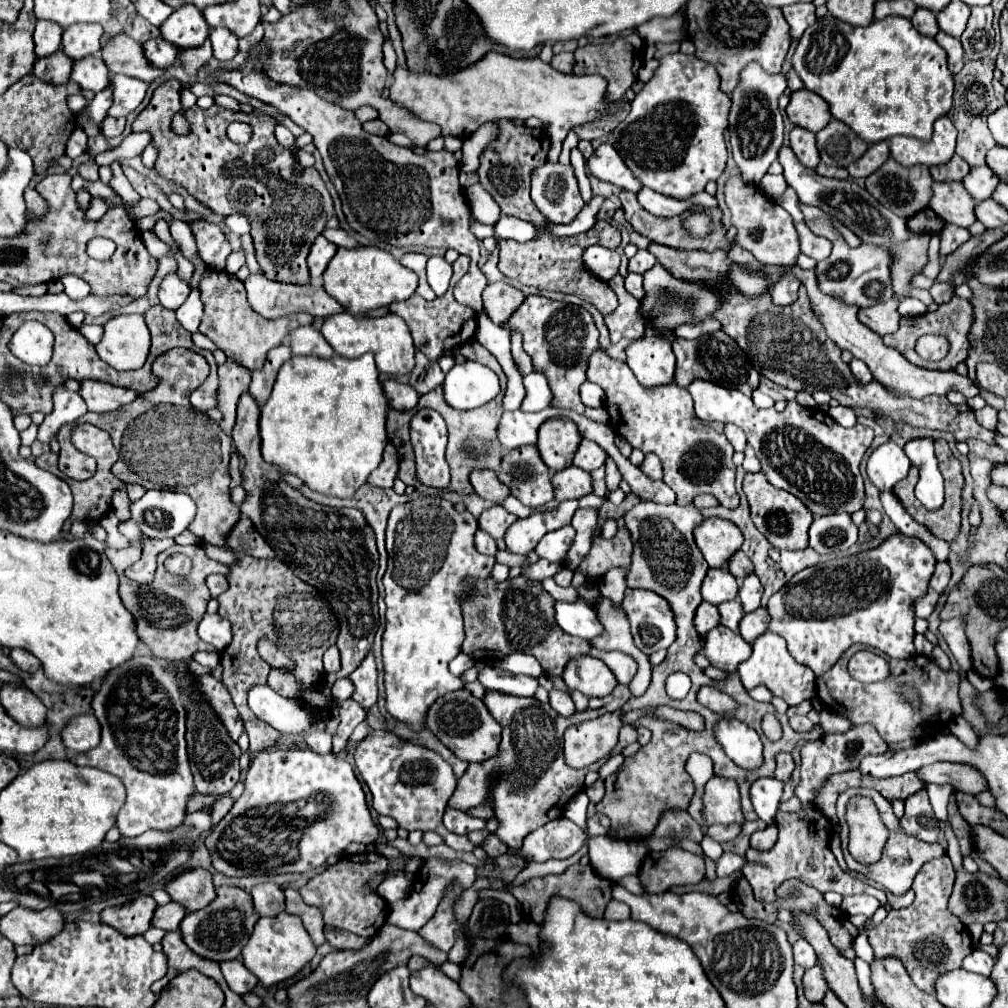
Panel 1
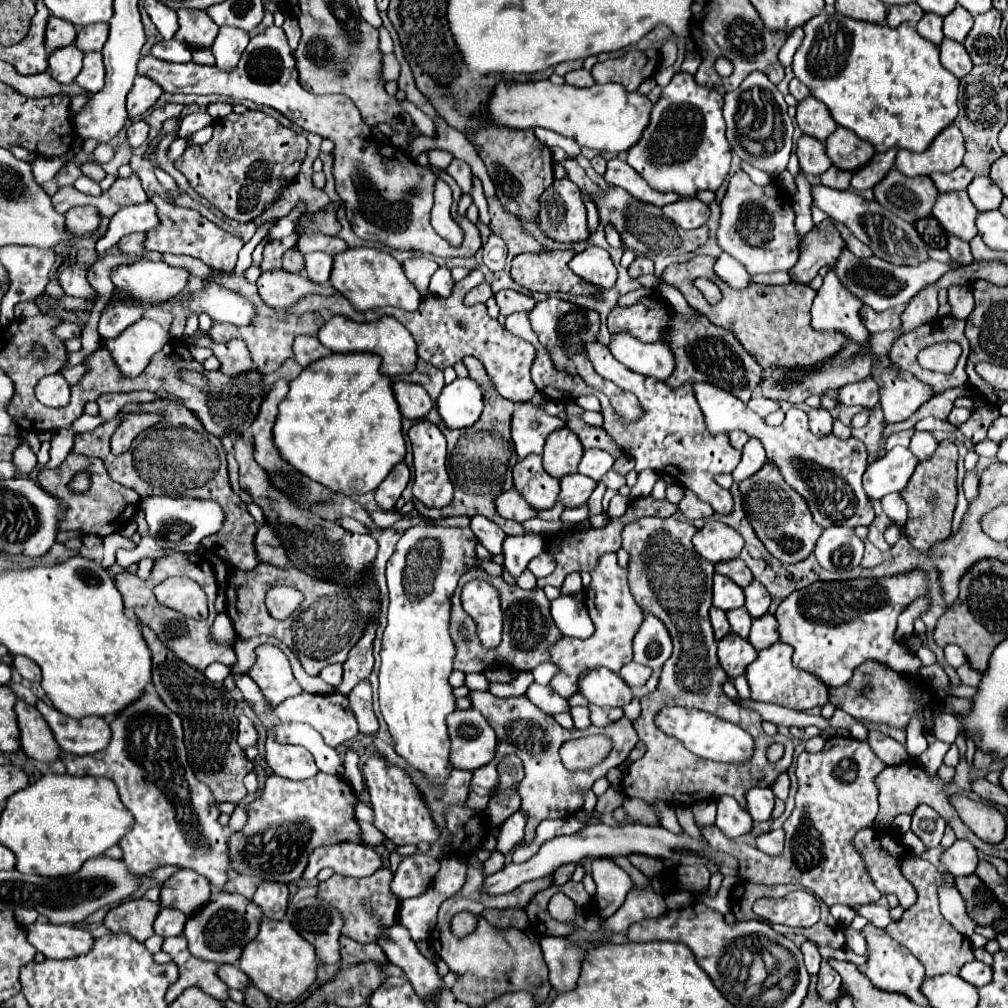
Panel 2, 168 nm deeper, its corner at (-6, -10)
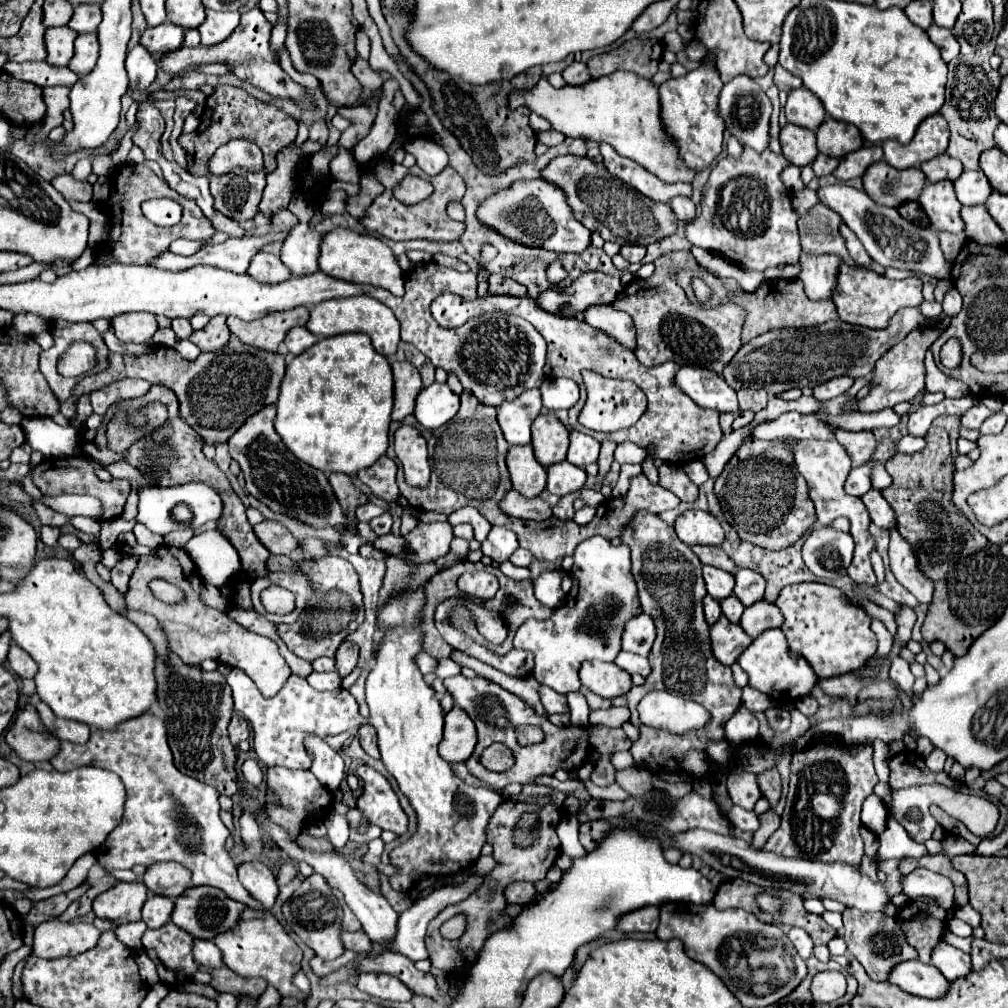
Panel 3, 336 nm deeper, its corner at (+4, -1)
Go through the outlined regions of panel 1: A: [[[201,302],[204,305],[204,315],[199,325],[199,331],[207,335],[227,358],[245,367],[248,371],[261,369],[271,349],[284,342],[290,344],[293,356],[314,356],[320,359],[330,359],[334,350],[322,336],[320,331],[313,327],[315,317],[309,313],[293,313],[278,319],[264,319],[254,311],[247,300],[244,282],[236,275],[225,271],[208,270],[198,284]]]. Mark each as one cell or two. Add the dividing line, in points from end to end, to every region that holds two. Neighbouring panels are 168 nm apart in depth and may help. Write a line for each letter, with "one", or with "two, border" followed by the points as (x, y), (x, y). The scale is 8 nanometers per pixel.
A: two, border (311, 324), (294, 328), (288, 334), (288, 341)

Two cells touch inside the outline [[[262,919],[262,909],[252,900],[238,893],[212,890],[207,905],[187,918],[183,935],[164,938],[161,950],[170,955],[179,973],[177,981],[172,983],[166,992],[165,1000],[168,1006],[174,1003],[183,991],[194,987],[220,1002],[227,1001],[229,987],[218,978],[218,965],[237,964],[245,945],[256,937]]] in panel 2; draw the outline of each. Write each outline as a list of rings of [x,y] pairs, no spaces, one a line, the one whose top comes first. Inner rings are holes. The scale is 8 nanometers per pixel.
[[[214,891],[201,911],[187,918],[183,935],[189,951],[198,959],[220,964],[237,964],[245,945],[250,943],[259,931],[263,912],[256,903],[238,893]]]
[[[184,935],[164,938],[161,948],[171,957],[171,961],[178,967],[179,977],[172,983],[165,995],[170,1006],[174,1000],[190,988],[198,988],[211,998],[225,1002],[229,999],[228,988],[224,981],[218,978],[218,964],[198,959],[189,951],[188,942]]]

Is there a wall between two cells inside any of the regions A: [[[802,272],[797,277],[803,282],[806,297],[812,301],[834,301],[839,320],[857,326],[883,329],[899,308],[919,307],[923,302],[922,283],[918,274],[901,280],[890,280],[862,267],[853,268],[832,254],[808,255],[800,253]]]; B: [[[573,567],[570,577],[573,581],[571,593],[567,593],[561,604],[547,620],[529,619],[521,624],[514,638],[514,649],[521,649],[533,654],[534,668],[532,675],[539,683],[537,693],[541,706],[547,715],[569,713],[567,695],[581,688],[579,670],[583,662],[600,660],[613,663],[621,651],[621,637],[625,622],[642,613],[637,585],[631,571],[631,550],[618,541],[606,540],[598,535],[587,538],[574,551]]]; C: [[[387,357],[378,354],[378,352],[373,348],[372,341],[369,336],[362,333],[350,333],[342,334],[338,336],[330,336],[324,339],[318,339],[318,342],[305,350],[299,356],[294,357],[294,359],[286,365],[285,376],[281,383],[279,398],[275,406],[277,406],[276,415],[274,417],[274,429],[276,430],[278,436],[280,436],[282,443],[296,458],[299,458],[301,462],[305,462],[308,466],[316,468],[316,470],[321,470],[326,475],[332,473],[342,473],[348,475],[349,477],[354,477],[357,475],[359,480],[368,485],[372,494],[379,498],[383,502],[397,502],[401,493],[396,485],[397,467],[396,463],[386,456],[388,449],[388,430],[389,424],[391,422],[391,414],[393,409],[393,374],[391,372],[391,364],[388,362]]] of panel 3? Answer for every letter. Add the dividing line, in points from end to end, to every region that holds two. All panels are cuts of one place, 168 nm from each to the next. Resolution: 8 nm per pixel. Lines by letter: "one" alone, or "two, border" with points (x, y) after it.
A: two, border (842, 260), (839, 264), (836, 288), (831, 298), (832, 300)
B: two, border (539, 684), (545, 683), (554, 690), (566, 695)
C: two, border (385, 455), (362, 469), (357, 475)

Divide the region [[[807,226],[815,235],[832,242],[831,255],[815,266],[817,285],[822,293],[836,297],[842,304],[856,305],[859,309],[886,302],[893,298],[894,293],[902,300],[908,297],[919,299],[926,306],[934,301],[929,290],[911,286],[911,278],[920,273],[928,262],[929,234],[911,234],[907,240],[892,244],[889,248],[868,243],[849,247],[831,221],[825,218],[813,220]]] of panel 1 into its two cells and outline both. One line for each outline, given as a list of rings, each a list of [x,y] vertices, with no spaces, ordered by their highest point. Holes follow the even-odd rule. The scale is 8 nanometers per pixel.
[[[825,218],[810,221],[807,226],[815,235],[826,237],[832,242],[831,255],[815,266],[817,285],[822,293],[836,297],[842,304],[856,305],[859,309],[872,307],[879,302],[886,302],[893,298],[892,256],[887,248],[868,243],[862,243],[858,247],[849,247],[838,230],[832,226],[831,221]]]
[[[911,234],[905,241],[887,248],[891,253],[891,282],[893,292],[902,300],[916,298],[929,306],[934,299],[929,290],[911,286],[911,278],[920,273],[928,262],[929,234]]]

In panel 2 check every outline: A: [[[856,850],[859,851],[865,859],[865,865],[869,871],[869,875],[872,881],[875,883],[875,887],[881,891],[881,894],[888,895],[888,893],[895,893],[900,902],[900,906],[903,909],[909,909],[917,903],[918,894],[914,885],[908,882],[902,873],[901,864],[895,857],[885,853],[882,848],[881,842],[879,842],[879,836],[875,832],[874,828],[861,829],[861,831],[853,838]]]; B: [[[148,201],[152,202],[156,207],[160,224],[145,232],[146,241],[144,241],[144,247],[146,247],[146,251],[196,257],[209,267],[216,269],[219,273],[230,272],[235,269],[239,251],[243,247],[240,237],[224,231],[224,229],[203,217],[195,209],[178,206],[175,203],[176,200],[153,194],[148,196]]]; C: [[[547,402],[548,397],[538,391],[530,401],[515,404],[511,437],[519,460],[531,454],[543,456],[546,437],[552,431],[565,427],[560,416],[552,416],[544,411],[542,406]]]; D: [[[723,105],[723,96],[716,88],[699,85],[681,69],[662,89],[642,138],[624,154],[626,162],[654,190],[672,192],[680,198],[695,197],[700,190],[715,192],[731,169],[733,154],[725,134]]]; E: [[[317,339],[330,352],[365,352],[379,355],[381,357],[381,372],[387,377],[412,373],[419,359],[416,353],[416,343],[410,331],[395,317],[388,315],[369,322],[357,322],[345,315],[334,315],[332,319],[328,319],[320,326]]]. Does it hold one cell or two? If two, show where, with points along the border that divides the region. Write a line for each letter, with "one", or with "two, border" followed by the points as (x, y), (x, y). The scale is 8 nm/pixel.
A: one
B: one
C: one
D: one
E: one

